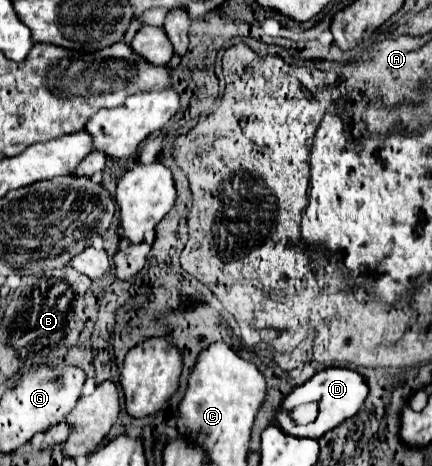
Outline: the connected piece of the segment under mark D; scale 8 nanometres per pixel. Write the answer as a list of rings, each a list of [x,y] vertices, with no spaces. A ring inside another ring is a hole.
[[[326,368],[322,372],[318,372],[316,376],[312,376],[308,382],[304,382],[302,386],[296,386],[296,390],[292,390],[284,402],[282,402],[282,410],[278,414],[278,426],[292,434],[292,436],[304,436],[304,438],[320,438],[322,434],[326,434],[328,430],[336,428],[338,424],[342,424],[344,420],[352,418],[358,414],[358,410],[364,406],[368,396],[368,382],[364,376],[360,376],[354,370],[348,368]],[[316,402],[318,404],[318,416],[314,422],[308,424],[296,424],[290,418],[290,410],[294,410],[300,404],[310,404]]]

